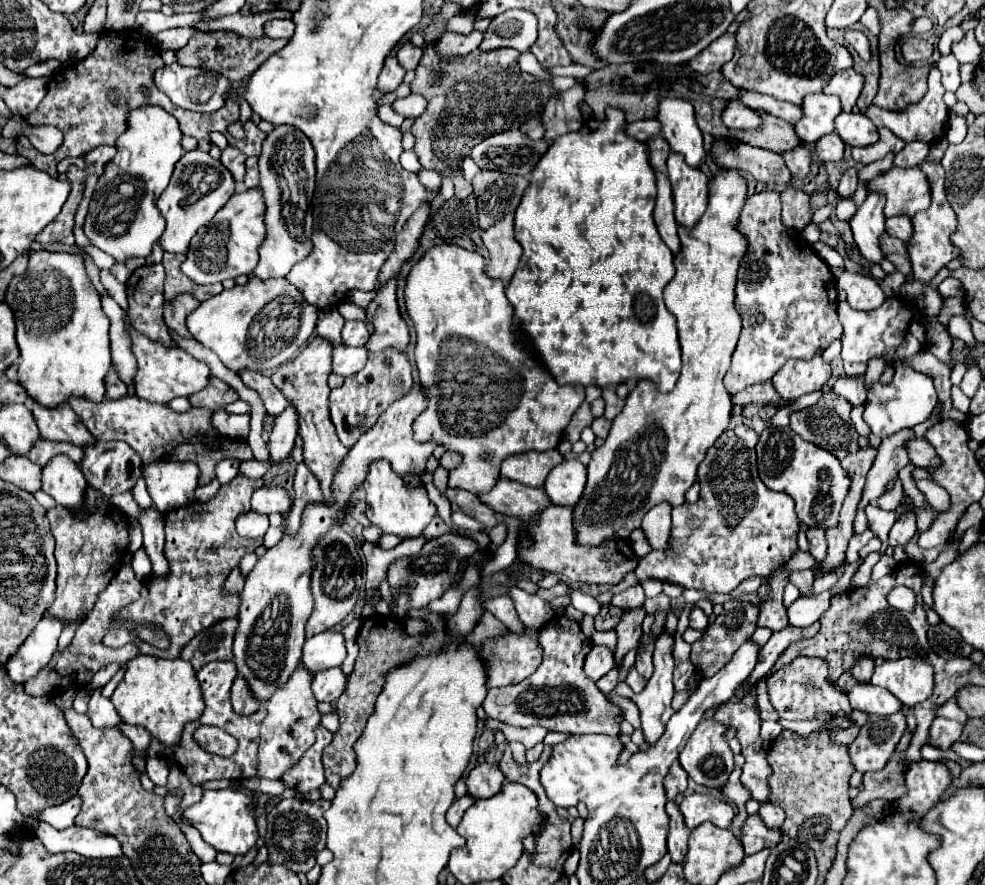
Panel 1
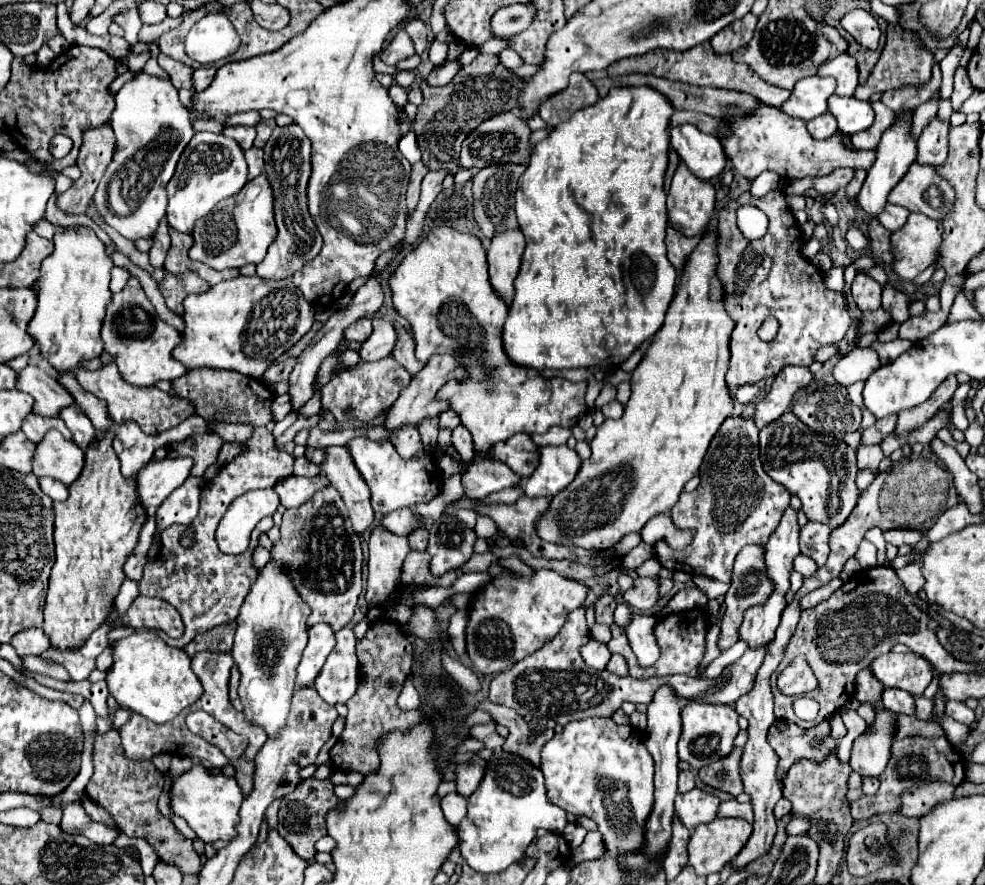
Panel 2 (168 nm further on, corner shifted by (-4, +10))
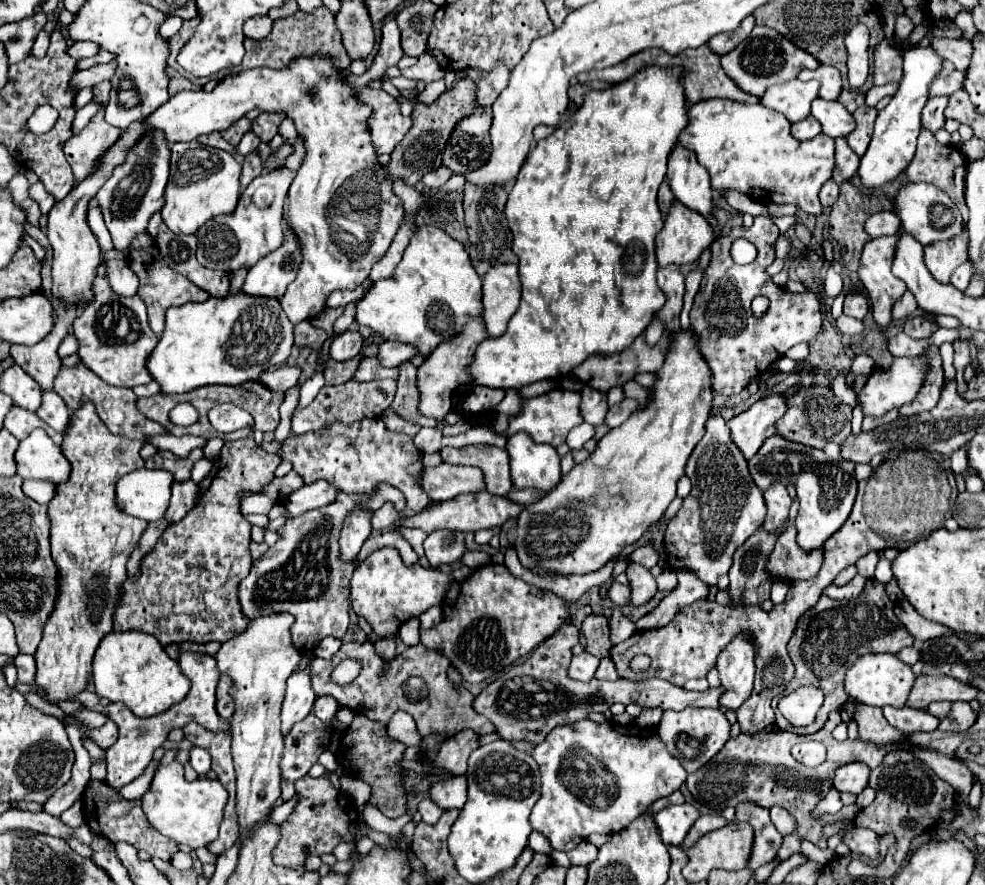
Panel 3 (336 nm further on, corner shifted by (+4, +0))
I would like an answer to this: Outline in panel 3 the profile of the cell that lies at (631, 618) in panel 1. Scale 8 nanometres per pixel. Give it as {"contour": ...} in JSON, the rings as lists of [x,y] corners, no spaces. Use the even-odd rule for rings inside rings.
{"contour":[[[629,565],[627,579],[629,579],[629,587],[631,587],[631,597],[629,597],[627,607],[641,607],[657,593],[655,579],[651,577],[649,569],[645,569],[641,565]]]}

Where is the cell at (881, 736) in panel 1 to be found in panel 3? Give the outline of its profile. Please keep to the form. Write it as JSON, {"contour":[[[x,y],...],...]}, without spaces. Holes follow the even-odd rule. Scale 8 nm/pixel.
{"contour":[[[847,763],[835,771],[833,785],[837,791],[849,791],[859,795],[869,785],[869,767],[863,767],[863,763]]]}

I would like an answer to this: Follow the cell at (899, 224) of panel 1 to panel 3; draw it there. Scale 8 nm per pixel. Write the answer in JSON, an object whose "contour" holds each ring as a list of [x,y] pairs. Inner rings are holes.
{"contour":[[[893,211],[875,213],[867,219],[865,231],[869,237],[883,237],[883,235],[897,235],[901,231],[901,221]]]}

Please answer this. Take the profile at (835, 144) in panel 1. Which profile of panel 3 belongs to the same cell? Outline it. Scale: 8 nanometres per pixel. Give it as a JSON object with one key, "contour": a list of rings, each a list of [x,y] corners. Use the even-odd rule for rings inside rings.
{"contour":[[[807,117],[795,125],[791,125],[791,135],[799,141],[805,141],[805,139],[813,139],[821,133],[821,123],[813,117]]]}

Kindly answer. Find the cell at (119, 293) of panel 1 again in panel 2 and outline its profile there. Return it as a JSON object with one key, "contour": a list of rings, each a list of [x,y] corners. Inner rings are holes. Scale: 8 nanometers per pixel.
{"contour":[[[129,279],[123,293],[115,293],[111,303],[107,305],[101,339],[105,343],[103,351],[115,359],[121,377],[131,385],[149,387],[161,379],[173,381],[187,371],[183,369],[183,365],[179,365],[179,361],[171,357],[171,349],[179,343],[179,331],[175,331],[175,327],[167,325],[157,315],[137,279]]]}

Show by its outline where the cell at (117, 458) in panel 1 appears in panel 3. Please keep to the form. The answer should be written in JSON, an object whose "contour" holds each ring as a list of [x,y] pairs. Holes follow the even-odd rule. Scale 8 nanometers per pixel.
{"contour":[[[55,391],[43,393],[43,405],[37,411],[37,415],[61,435],[65,435],[65,429],[69,427],[69,421],[71,421],[71,413],[67,405]]]}

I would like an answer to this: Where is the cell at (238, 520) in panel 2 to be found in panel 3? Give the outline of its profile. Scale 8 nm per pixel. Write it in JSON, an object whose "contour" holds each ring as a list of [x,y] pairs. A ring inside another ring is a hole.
{"contour":[[[255,493],[241,501],[241,511],[243,511],[243,515],[253,515],[253,513],[267,515],[273,505],[275,505],[273,499],[267,499],[267,495],[263,495],[263,493]]]}

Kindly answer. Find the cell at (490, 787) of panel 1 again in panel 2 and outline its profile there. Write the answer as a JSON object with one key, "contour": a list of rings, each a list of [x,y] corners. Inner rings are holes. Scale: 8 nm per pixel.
{"contour":[[[475,757],[467,763],[459,763],[455,769],[457,793],[463,797],[471,797],[471,793],[477,789],[479,781],[483,779],[483,769],[485,769],[485,761],[479,757]]]}

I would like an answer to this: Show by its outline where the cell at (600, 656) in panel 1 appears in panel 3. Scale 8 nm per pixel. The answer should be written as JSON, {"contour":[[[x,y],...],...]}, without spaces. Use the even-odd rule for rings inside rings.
{"contour":[[[583,651],[581,655],[573,655],[569,665],[569,677],[577,681],[589,681],[595,677],[597,667],[599,667],[599,659]]]}

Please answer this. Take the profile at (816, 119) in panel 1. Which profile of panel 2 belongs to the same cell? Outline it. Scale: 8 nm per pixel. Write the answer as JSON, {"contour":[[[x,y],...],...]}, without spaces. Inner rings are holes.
{"contour":[[[811,75],[795,83],[789,99],[781,105],[781,109],[789,115],[801,117],[805,121],[819,117],[827,111],[827,99],[835,93],[833,77]]]}

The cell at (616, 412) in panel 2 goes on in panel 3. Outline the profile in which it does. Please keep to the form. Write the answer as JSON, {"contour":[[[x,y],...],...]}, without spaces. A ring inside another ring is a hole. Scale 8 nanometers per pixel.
{"contour":[[[623,399],[621,403],[609,407],[607,415],[605,415],[605,425],[607,427],[619,427],[637,407],[637,401],[635,399]]]}

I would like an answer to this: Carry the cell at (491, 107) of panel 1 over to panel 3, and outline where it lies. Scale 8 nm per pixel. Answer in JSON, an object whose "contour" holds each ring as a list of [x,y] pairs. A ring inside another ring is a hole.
{"contour":[[[465,77],[461,81],[455,81],[453,87],[447,89],[443,97],[439,97],[431,105],[425,105],[421,101],[413,103],[413,127],[391,153],[391,163],[387,165],[391,177],[403,177],[409,185],[415,185],[427,171],[435,171],[441,165],[441,155],[445,151],[447,139],[451,137],[451,131],[455,129],[455,123],[459,123],[459,119],[465,119],[467,115],[473,115],[475,111],[483,111],[483,107],[475,103],[475,87],[475,81]]]}

